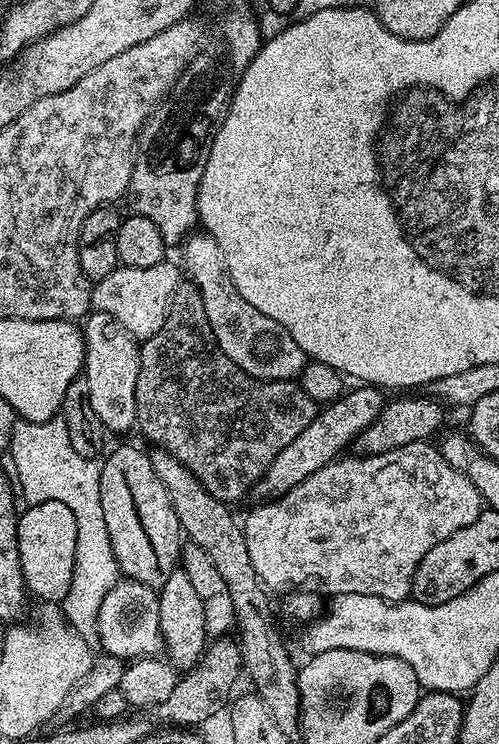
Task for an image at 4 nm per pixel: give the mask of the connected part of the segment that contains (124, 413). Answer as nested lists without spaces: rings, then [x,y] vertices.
[[[93,311],[83,321],[84,366],[82,374],[90,382],[90,406],[109,433],[136,428],[136,387],[140,373],[140,344],[136,337],[110,314]]]

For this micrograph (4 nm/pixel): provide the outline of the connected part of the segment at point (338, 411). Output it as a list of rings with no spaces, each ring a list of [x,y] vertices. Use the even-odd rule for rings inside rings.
[[[356,386],[353,392],[345,391],[339,400],[321,407],[310,426],[306,426],[306,430],[302,430],[302,434],[298,434],[298,438],[294,438],[294,442],[290,442],[290,446],[286,446],[286,450],[282,450],[274,462],[270,462],[268,471],[255,486],[255,495],[260,495],[260,498],[275,498],[294,490],[298,482],[310,478],[310,474],[322,470],[322,466],[337,459],[345,451],[343,448],[347,444],[349,447],[362,434],[362,430],[366,430],[366,426],[370,426],[370,422],[382,414],[385,403],[386,396],[381,389],[375,386]]]

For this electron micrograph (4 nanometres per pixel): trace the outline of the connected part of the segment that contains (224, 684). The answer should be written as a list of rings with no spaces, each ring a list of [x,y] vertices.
[[[235,639],[214,640],[205,647],[202,662],[187,669],[177,679],[174,690],[170,690],[170,698],[156,705],[154,715],[158,719],[173,720],[176,723],[173,725],[176,726],[204,724],[224,703],[224,707],[229,703],[233,695],[232,687],[235,686],[236,679],[242,676],[244,659],[240,653],[240,645]]]

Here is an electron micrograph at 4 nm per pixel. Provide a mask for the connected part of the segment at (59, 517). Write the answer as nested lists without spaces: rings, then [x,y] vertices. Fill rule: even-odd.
[[[63,502],[29,504],[16,521],[18,558],[24,586],[40,602],[62,602],[74,578],[74,546],[78,546],[78,522]]]

